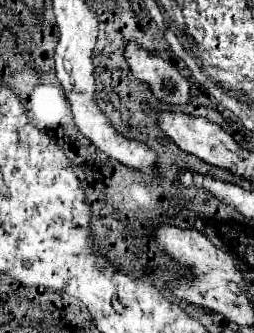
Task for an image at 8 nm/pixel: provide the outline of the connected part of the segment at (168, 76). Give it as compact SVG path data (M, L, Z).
M129 42L125 50L131 72L141 82L147 82L153 94L169 104L187 104L189 82L179 74L175 64L151 56L147 50Z

